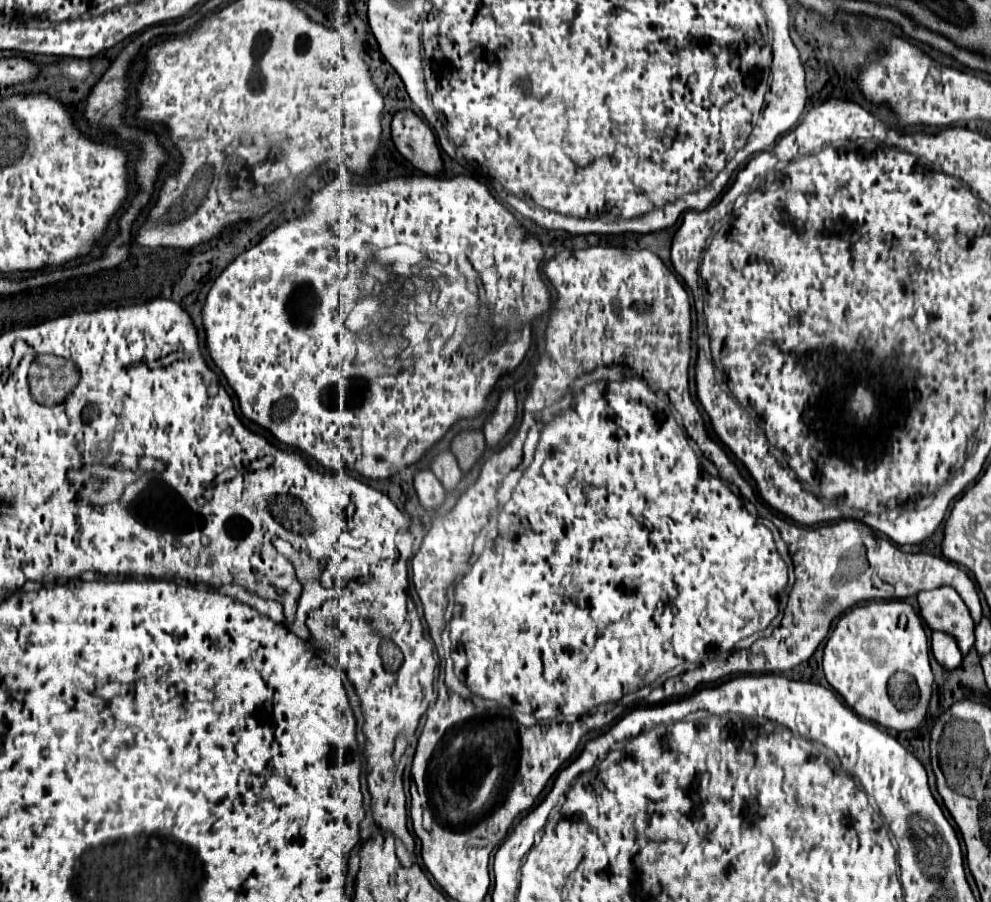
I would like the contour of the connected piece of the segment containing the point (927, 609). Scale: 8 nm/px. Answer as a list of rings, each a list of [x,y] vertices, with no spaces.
[[[939,586],[919,592],[917,602],[927,626],[931,630],[941,630],[955,636],[959,650],[967,654],[975,642],[975,622],[959,594],[951,586]]]

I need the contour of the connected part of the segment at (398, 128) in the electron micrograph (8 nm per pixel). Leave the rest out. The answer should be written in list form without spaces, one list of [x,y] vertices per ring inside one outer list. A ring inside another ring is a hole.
[[[397,112],[391,122],[391,138],[405,160],[429,176],[443,174],[443,160],[433,130],[413,112]]]

